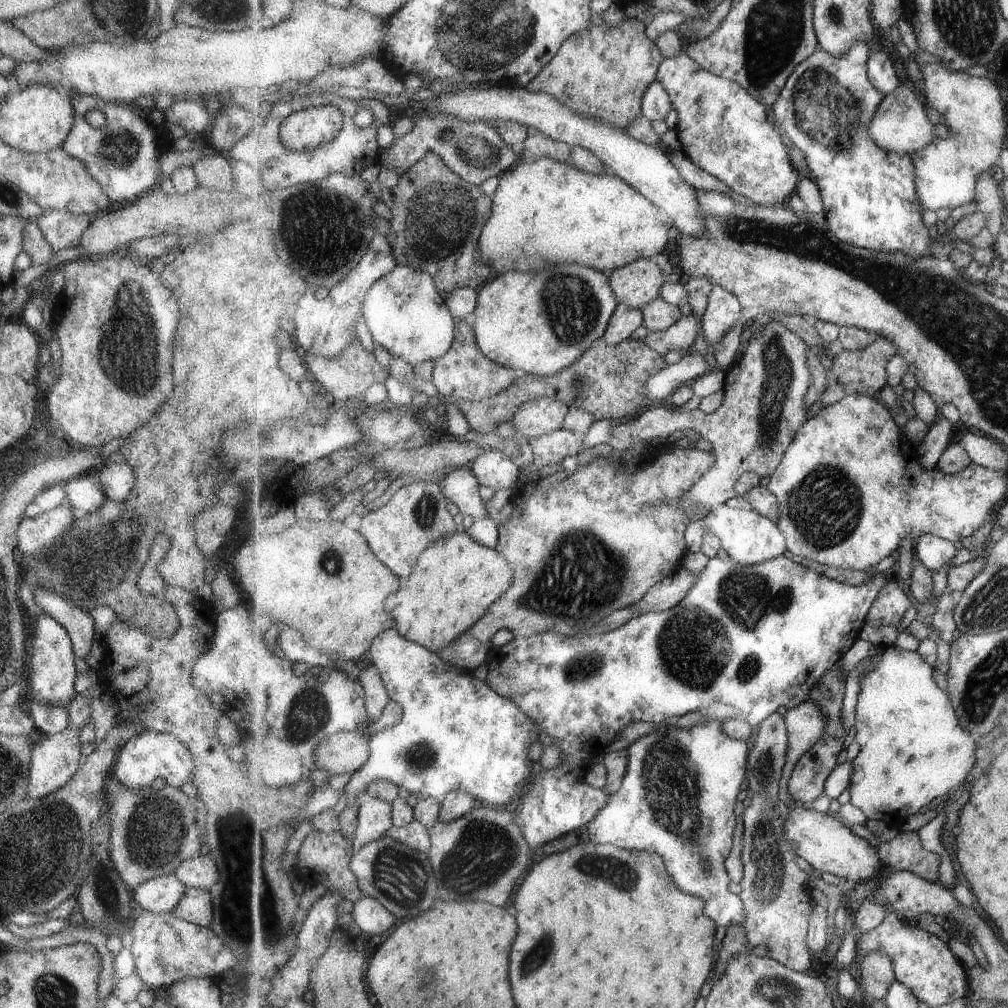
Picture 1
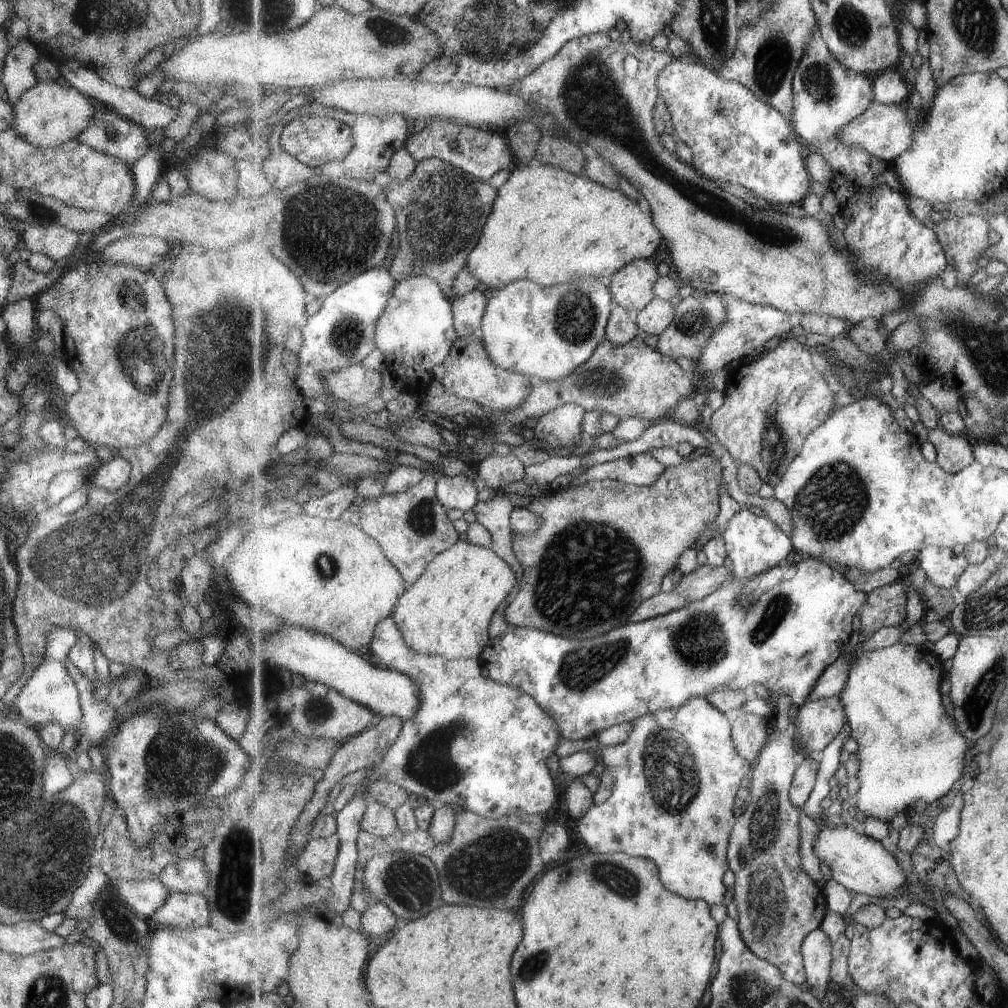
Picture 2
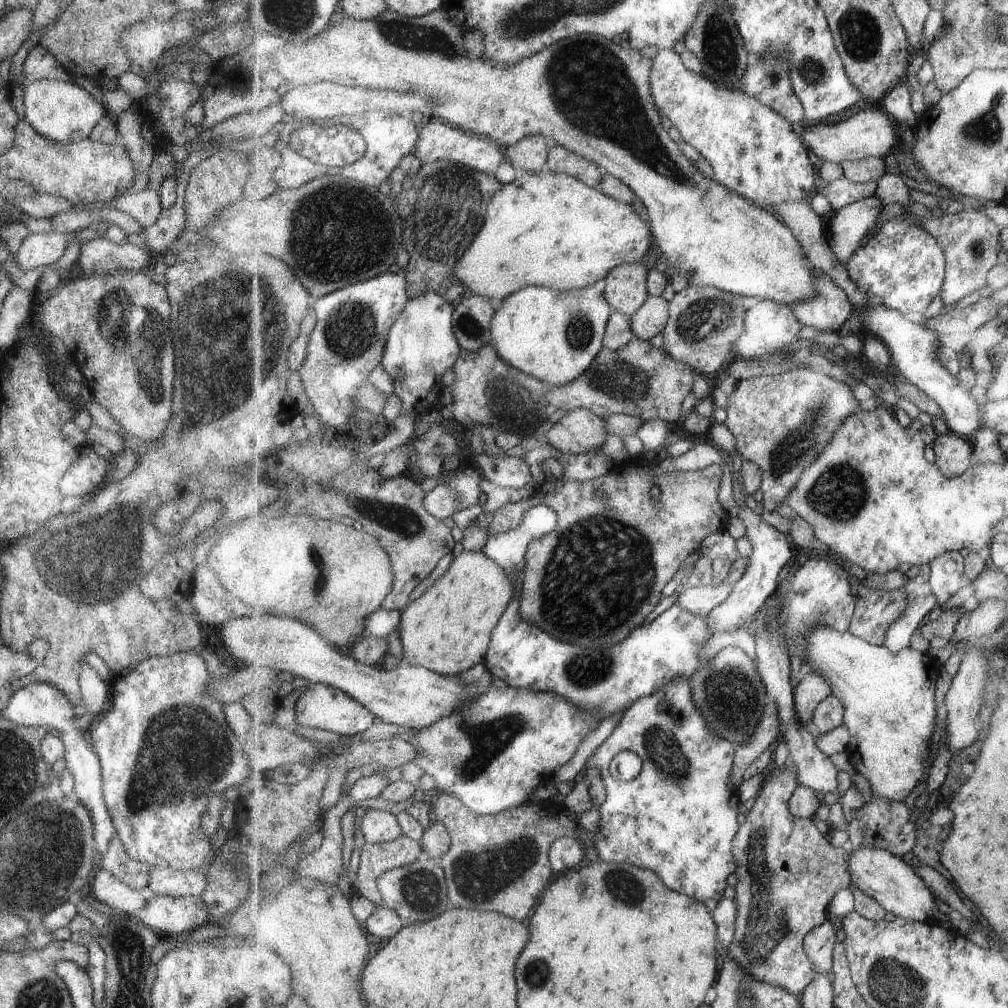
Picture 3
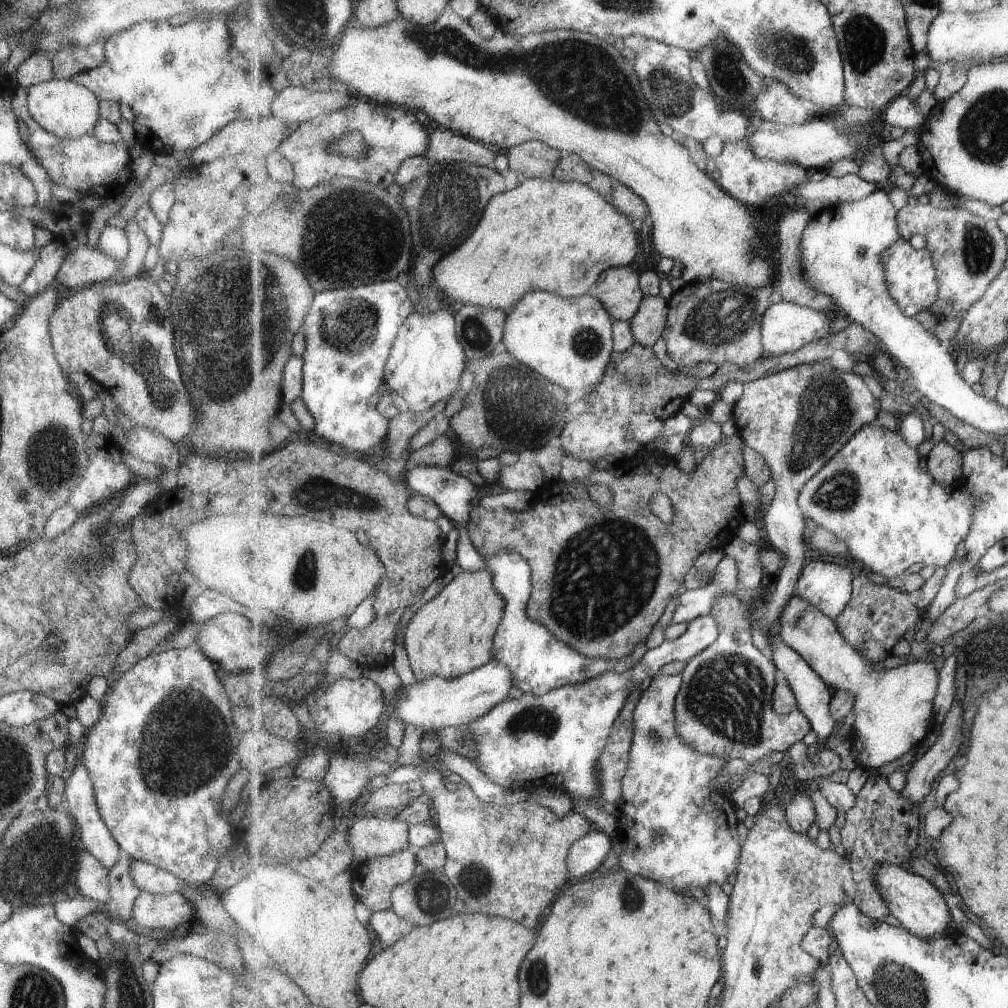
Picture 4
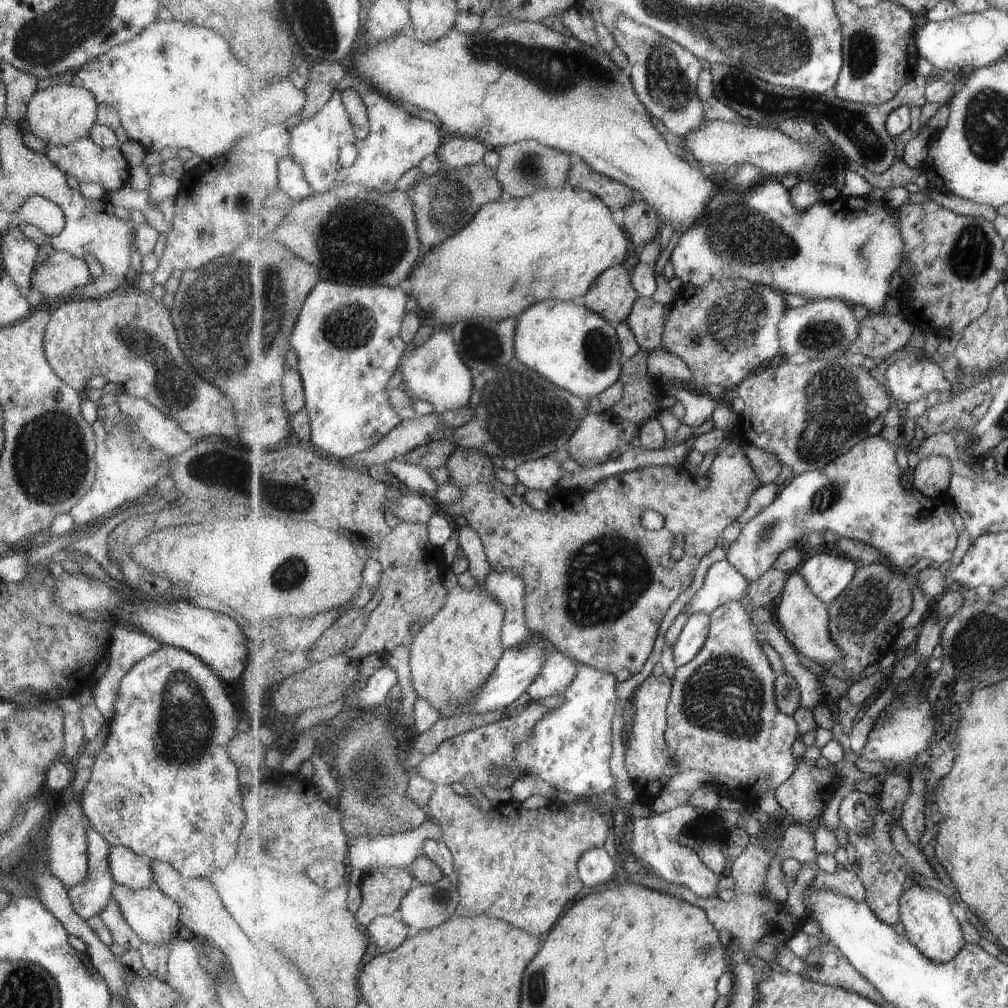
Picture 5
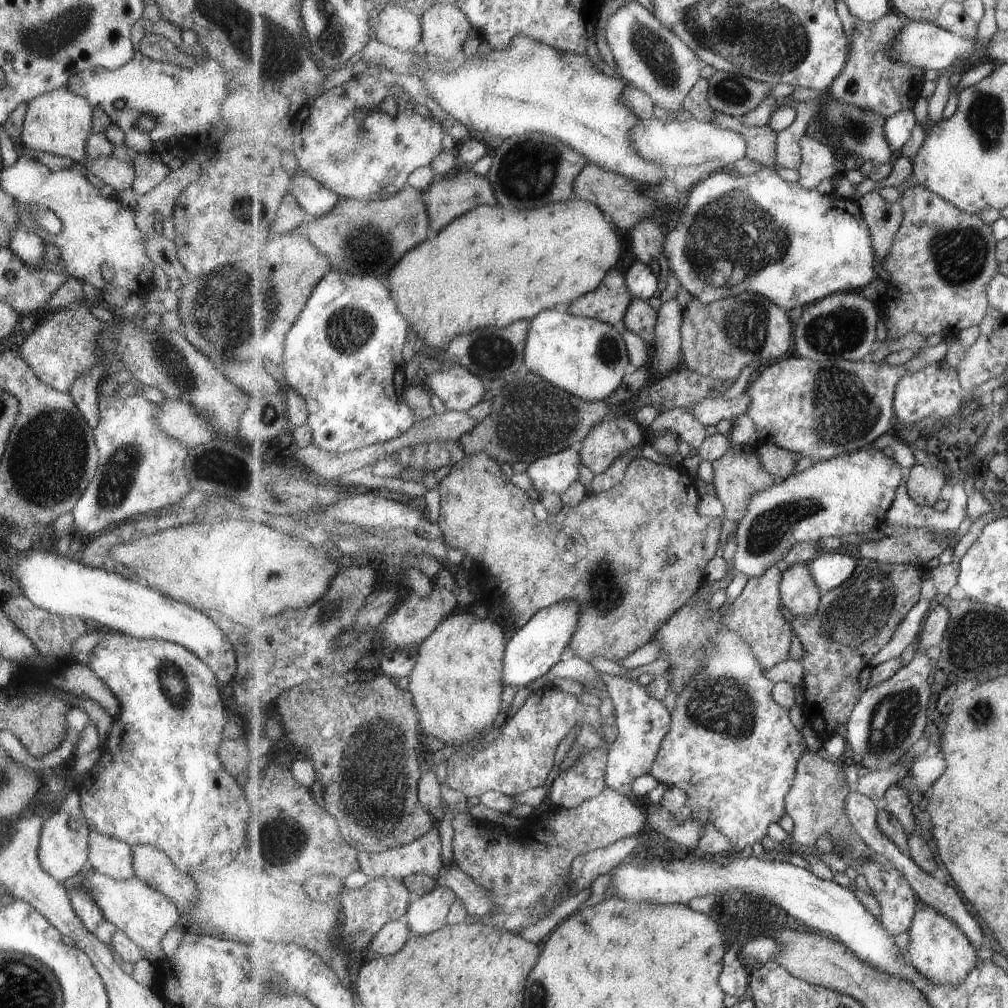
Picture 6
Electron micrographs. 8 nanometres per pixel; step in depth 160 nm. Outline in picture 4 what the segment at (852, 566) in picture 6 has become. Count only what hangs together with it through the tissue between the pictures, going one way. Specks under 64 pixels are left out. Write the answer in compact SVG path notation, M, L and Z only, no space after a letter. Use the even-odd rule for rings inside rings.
M821 559L812 560L803 567L796 592L835 620L852 601L855 577L849 568L839 566L839 561L834 564Z

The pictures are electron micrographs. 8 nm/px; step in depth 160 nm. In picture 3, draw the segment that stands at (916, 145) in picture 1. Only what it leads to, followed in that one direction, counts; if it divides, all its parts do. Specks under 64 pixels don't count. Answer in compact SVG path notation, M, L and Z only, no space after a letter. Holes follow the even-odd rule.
M873 108L873 110L861 110L846 120L835 124L817 123L813 126L811 124L804 124L801 128L798 128L797 134L799 134L800 139L805 143L809 154L815 158L815 161L831 161L837 164L843 161L866 159L867 157L885 158L887 155L894 153L893 148L895 148L895 144L899 144L897 142L897 130L895 130L893 120L885 114L883 109L877 110L877 108Z

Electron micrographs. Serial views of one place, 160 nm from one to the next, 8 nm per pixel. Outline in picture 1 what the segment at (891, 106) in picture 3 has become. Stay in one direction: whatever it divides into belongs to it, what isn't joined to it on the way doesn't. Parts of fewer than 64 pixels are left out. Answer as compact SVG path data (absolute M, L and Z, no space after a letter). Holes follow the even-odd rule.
M878 45L871 47L870 59L868 62L869 76L871 82L884 94L890 95L895 92L901 84L893 60L879 50Z

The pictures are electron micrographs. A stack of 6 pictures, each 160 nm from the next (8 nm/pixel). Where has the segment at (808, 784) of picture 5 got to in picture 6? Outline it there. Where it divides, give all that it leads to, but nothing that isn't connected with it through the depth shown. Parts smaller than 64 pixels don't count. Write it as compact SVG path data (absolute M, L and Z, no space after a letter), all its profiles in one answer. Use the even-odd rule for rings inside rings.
M809 749L798 762L796 777L786 798L787 814L794 822L794 832L791 834L792 846L797 851L814 851L817 840L823 834L829 834L834 845L841 844L841 856L849 866L863 864L868 861L879 860L877 856L869 856L868 844L858 834L852 825L847 811L847 800L852 793L854 784L849 783L845 769L828 758L819 754L820 750Z

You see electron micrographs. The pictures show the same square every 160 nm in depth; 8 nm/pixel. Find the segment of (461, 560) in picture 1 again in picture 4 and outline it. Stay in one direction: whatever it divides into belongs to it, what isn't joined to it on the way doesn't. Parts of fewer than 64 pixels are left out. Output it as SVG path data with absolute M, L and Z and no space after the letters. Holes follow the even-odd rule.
M487 568L474 573L463 571L413 614L403 638L419 681L431 677L456 679L496 660L494 638L507 602L497 592L493 581L492 572Z

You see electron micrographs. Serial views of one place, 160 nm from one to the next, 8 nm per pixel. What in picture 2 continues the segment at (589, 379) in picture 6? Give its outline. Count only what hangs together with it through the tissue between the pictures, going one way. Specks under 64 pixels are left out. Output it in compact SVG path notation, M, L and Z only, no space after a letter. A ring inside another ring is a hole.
M579 278L575 282L569 282L569 284L559 284L559 286L553 286L553 288L545 288L545 286L539 286L531 280L519 280L519 282L513 282L505 288L499 289L497 292L492 291L490 294L489 304L486 308L486 313L483 319L482 327L480 328L481 337L484 340L485 348L490 354L490 357L504 369L511 369L520 372L524 375L529 375L536 380L543 381L556 381L562 378L568 377L573 371L584 365L589 358L596 352L597 347L606 340L606 328L608 325L611 311L615 308L616 303L614 296L609 286L601 284L599 279L587 279Z

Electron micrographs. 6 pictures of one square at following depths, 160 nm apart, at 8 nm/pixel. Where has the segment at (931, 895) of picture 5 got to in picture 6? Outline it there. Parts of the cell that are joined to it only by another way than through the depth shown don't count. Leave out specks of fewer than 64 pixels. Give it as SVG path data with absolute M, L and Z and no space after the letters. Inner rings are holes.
M921 902L908 934L910 940L906 949L912 965L934 983L958 987L980 962L976 947L960 926L947 915Z

